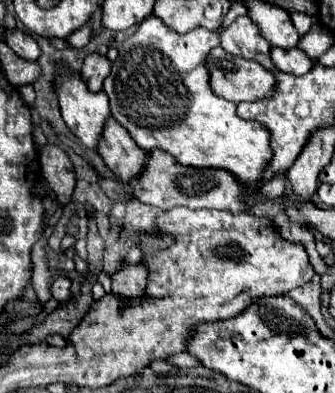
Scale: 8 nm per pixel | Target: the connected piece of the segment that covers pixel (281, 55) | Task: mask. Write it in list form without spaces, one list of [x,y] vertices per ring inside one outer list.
[[[273,47],[271,49],[271,59],[273,63],[279,67],[279,71],[283,73],[291,73],[291,75],[305,75],[311,71],[313,61],[307,59],[307,55],[303,55],[299,49],[279,49]]]

